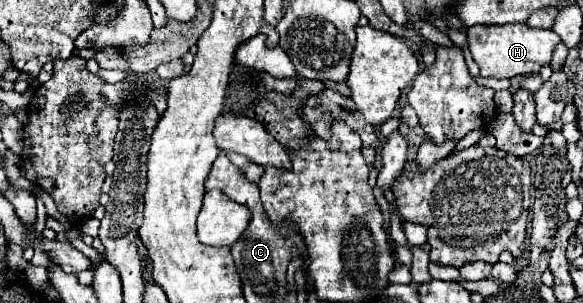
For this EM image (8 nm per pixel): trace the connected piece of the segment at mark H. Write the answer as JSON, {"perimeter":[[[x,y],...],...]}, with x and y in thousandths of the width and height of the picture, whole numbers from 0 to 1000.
{"perimeter":[[[902,76],[878,83],[813,83],[803,96],[803,162],[810,195],[823,215],[827,254],[868,254],[885,248],[916,248],[926,241],[933,208],[943,208],[950,155],[961,142],[961,122],[947,96],[913,96]]]}

